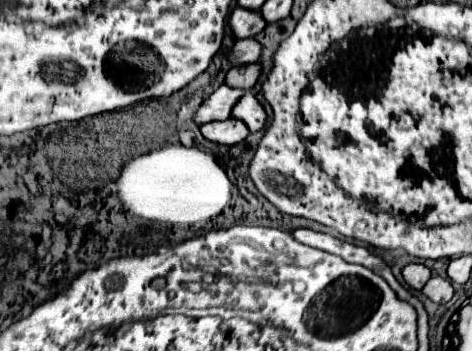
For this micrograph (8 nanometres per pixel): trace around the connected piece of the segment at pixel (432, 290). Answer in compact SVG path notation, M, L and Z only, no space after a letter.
M432 275L430 281L424 285L422 293L428 299L432 299L434 303L448 303L452 299L452 295L454 295L454 289L452 289L448 279L444 279L440 275Z

